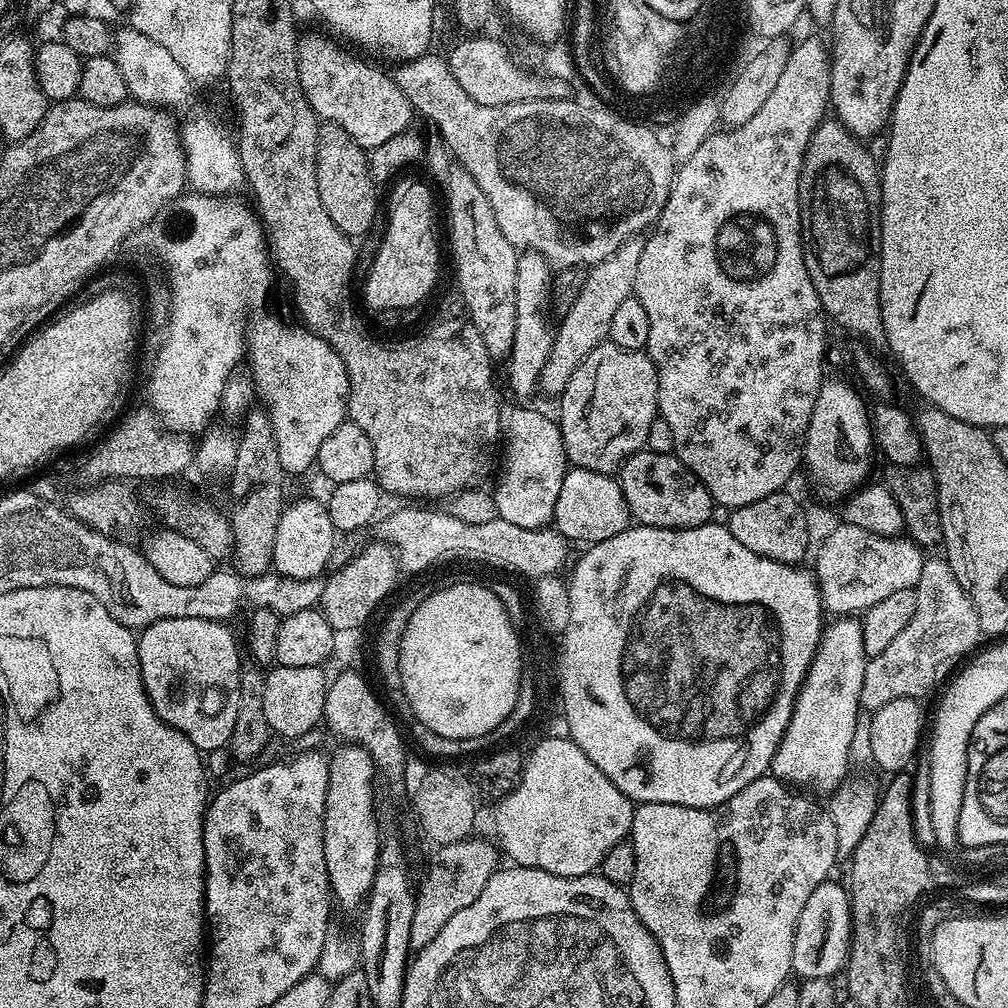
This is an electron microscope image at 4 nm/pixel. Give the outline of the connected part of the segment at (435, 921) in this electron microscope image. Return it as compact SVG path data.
M469 838L453 844L442 844L435 849L436 853L428 860L428 869L424 877L418 880L414 895L414 922L410 922L410 942L413 949L424 948L434 938L438 938L438 930L462 910L462 906L470 906L478 894L482 894L486 882L501 867L502 856L497 845L491 839L476 840Z

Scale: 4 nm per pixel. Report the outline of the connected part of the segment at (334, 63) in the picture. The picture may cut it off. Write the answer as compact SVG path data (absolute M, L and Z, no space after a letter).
M316 32L299 37L296 57L302 90L317 117L346 130L361 148L371 150L389 141L394 135L409 130L413 123L413 106L406 94L398 90L387 71L383 72L382 69L351 56L330 37L319 36Z

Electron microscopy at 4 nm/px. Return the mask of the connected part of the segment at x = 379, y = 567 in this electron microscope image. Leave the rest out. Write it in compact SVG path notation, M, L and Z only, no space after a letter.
M379 543L366 545L353 560L346 561L332 577L324 580L318 608L326 622L330 622L333 632L355 627L363 629L372 611L391 594L396 584L398 557L387 543Z

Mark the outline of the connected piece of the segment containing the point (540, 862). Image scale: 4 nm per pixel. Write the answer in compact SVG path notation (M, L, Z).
M561 736L540 740L533 746L532 753L527 753L519 782L495 805L495 839L513 865L546 870L559 876L590 876L599 869L608 851L631 833L634 804L582 754L574 741Z

